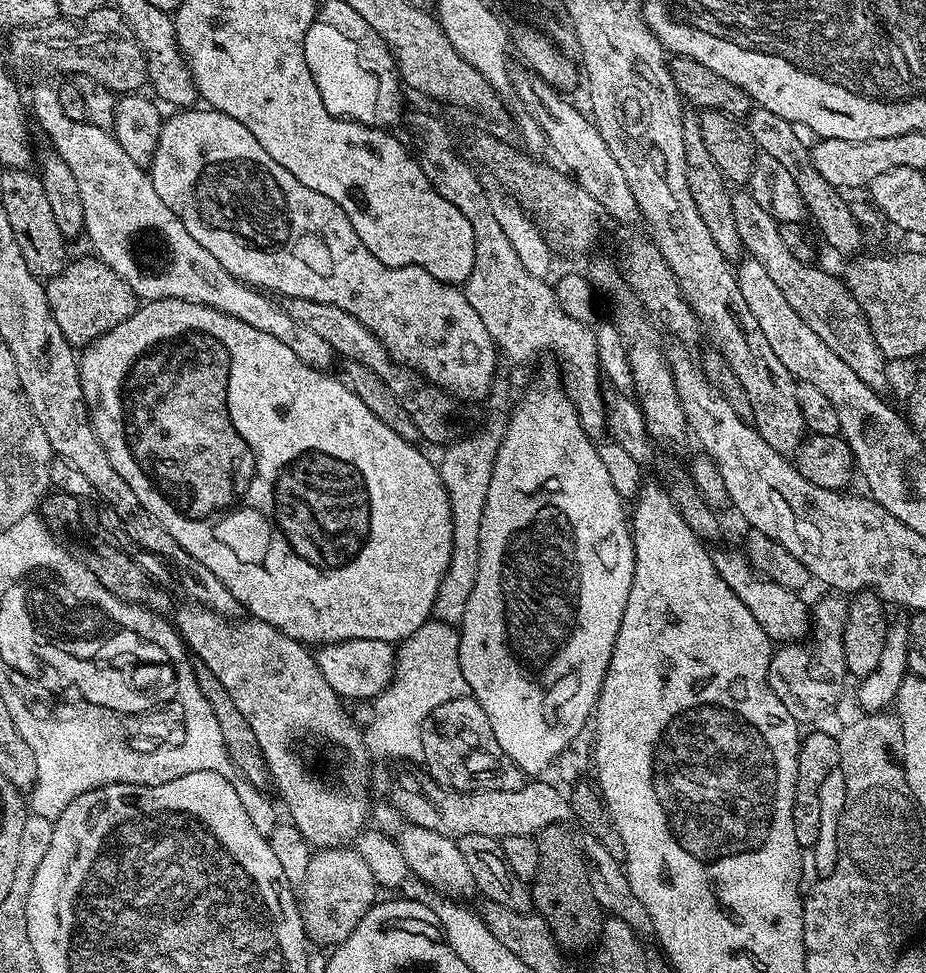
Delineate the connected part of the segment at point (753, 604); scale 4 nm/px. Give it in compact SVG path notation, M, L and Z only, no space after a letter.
M732 548L715 549L712 552L712 561L720 572L720 576L732 587L734 594L738 598L742 598L746 610L750 610L750 614L754 614L754 622L758 622L758 626L762 626L762 630L766 630L769 640L800 642L809 635L810 604L803 600L800 592L791 592L786 586L778 586L757 574L743 551L736 549L735 552Z

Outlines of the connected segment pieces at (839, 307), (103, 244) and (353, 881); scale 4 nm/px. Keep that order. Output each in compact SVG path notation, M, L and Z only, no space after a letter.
M740 190L733 195L732 213L738 226L738 238L744 244L744 252L751 259L762 262L766 274L770 274L802 322L806 322L806 326L810 326L810 330L814 330L814 334L818 334L818 338L822 338L822 342L826 342L826 346L830 346L830 350L834 350L834 354L838 354L838 358L842 358L842 362L846 362L846 366L850 366L850 370L854 370L854 374L866 382L866 386L883 390L888 384L888 372L884 369L886 359L871 333L863 310L841 277L831 276L808 264L812 262L805 262L793 254L786 247L786 242L782 242L780 224L766 210L762 210L762 206L758 206L758 202L754 202L747 191Z
M40 84L33 90L32 100L30 96L30 112L35 123L37 120L48 134L52 142L51 147L64 159L66 166L70 166L70 171L78 182L78 191L82 194L84 232L96 251L93 253L113 268L141 301L178 298L186 302L205 304L222 314L246 322L246 326L262 330L262 334L274 334L278 342L290 346L290 350L294 350L294 354L298 354L298 358L302 358L302 362L306 362L311 368L331 369L328 367L331 366L332 360L334 361L334 353L330 342L325 342L320 335L303 328L299 322L292 321L286 310L282 310L271 295L252 287L251 284L243 284L241 280L231 276L218 262L218 258L214 258L214 254L206 250L206 246L198 246L195 238L190 238L190 230L182 226L178 214L174 214L174 210L170 210L166 202L162 202L162 198L158 198L158 190L154 190L151 175L145 168L138 166L138 162L134 162L134 158L130 158L126 150L122 150L122 146L109 129L99 128L88 121L71 121L62 110L58 87L53 85Z
M352 846L321 848L308 857L306 878L298 888L300 916L304 919L304 930L309 941L335 946L341 944L372 905L377 903L378 881L369 857Z

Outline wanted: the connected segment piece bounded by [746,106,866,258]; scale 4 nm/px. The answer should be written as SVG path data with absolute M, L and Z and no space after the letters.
M759 106L753 107L752 111L748 113L746 123L748 133L752 136L753 145L763 155L782 162L782 166L786 166L786 170L790 170L794 182L798 185L798 194L802 194L802 202L807 215L810 220L812 216L821 238L834 251L841 252L846 256L845 258L855 257L861 251L861 249L859 250L860 243L865 243L866 237L860 230L860 223L854 215L853 205L850 206L844 201L845 193L841 189L835 188L833 184L826 182L826 178L822 178L822 174L818 174L810 149L802 146L802 141L794 134L794 124L786 118L778 118L778 114Z

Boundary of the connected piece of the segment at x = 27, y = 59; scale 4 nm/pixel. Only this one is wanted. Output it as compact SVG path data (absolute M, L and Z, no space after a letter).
M115 7L94 10L84 20L57 18L30 28L14 28L9 36L8 52L13 65L37 68L40 72L65 72L68 78L94 78L94 82L102 82L114 94L136 94L148 84L148 60L142 46L138 46L138 38L134 38L134 30Z

